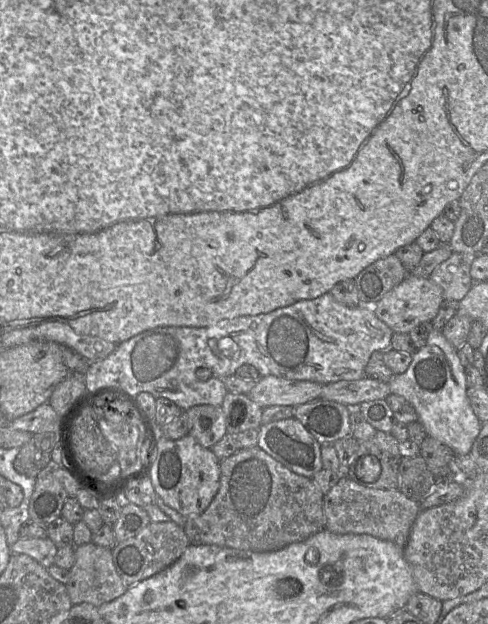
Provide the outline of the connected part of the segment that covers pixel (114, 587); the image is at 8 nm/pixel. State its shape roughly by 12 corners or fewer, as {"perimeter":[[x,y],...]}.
{"perimeter":[[75,546],[67,592],[73,605],[96,607],[128,587],[111,549]]}

